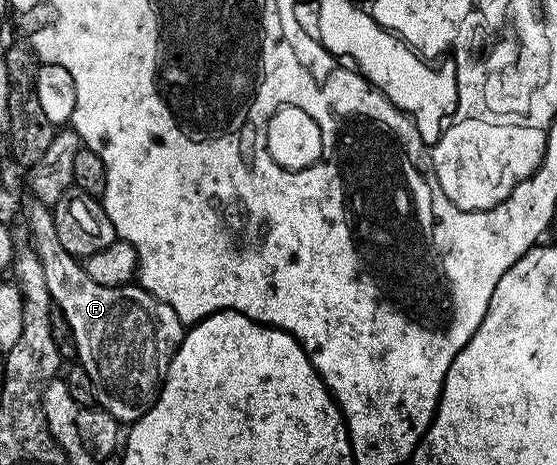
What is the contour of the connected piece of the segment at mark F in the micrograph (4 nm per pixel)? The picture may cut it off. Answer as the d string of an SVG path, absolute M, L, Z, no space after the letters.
M35 198L29 199L23 205L22 212L28 215L28 228L32 231L31 245L42 262L42 270L46 273L46 286L52 295L52 303L61 307L66 322L73 332L74 342L77 346L76 360L94 382L96 391L96 404L103 411L109 412L118 422L134 422L142 418L154 406L160 397L160 387L168 373L172 356L184 341L186 325L158 298L154 298L145 288L135 283L123 284L121 288L102 286L94 282L86 274L83 263L77 257L71 256L58 242L58 230L54 230L52 208Z

